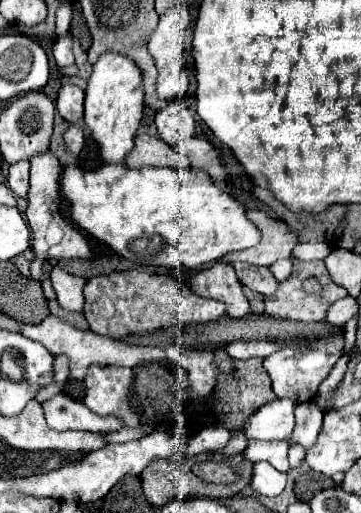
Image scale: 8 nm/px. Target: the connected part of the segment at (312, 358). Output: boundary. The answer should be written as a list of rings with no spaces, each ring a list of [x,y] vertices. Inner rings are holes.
[[[340,335],[312,343],[290,343],[280,347],[276,355],[268,355],[268,359],[264,359],[264,369],[272,379],[272,391],[276,393],[278,399],[288,397],[294,403],[312,401],[316,397],[318,385],[328,377],[328,373],[332,371],[334,363],[342,357],[342,353],[344,353],[344,337]]]

